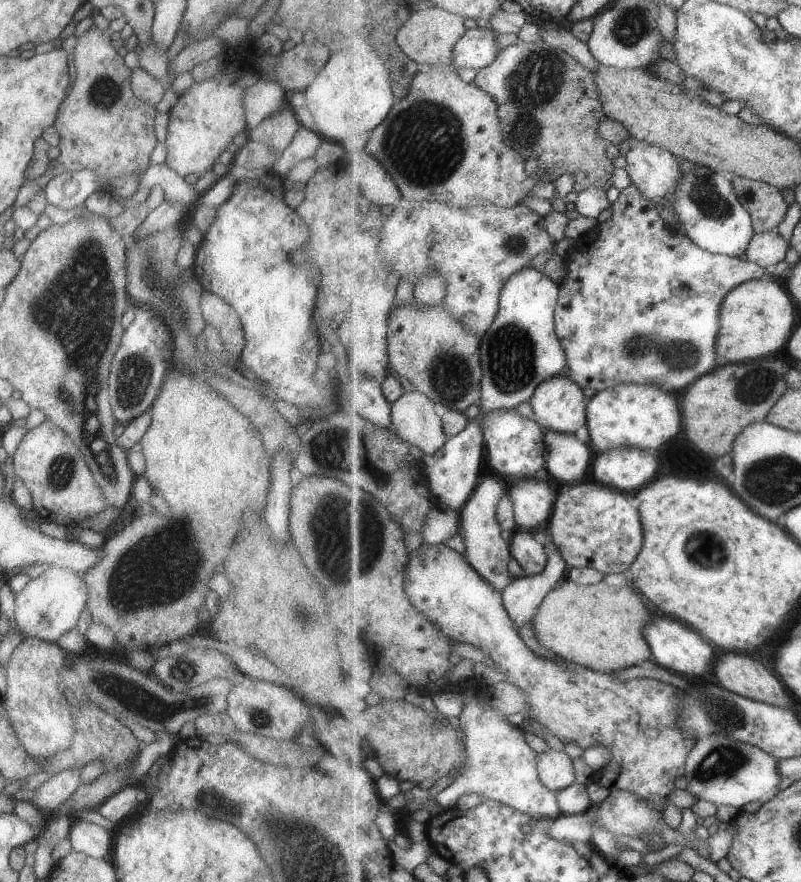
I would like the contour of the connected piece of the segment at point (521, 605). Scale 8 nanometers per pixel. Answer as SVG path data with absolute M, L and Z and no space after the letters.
M548 522L535 533L547 550L546 570L534 577L523 575L514 578L502 592L506 610L519 627L523 622L532 622L547 594L565 578L565 568L568 568L568 565L555 545L549 528Z

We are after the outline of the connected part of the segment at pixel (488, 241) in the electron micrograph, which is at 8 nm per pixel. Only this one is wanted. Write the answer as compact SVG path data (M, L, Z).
M403 198L388 210L387 218L381 234L381 250L390 268L401 278L409 279L413 290L424 277L436 272L446 281L446 294L442 303L444 308L469 333L473 332L473 335L481 338L499 313L501 294L506 283L517 272L529 267L533 258L544 252L556 252L558 246L557 240L546 228L546 218L522 205L514 208L496 205L451 207L438 201L409 201Z

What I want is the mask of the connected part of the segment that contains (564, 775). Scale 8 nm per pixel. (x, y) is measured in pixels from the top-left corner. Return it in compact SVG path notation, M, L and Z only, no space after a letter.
M547 749L537 758L540 780L549 789L557 792L575 783L575 768L572 759L559 750Z

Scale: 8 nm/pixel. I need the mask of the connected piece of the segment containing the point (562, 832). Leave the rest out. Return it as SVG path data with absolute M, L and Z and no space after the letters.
M587 814L560 815L548 828L548 836L555 837L569 845L575 842L589 843L591 838L591 818Z

